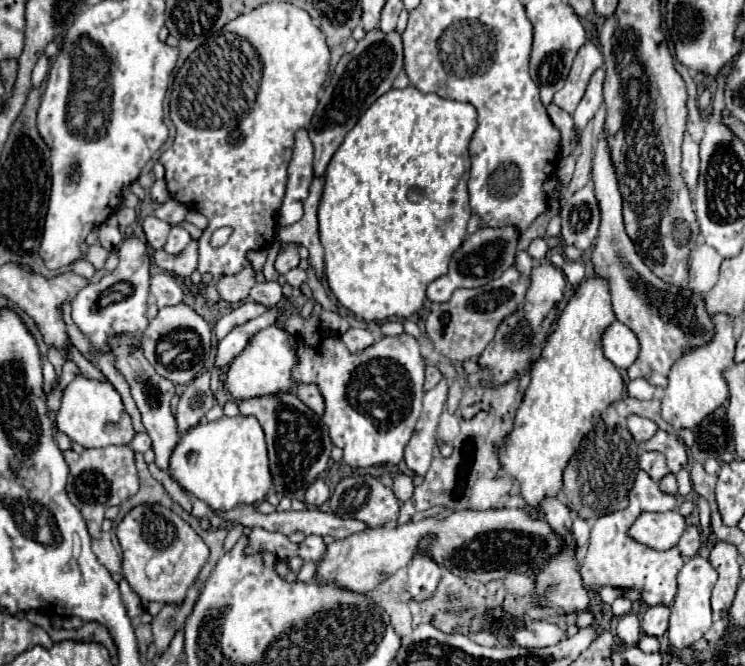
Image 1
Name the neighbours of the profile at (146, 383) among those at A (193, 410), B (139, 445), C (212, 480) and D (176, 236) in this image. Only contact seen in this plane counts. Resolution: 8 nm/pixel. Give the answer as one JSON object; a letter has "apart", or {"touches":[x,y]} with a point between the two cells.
{"A":{"touches":[176,425]},"B":{"touches":[149,437]},"C":{"touches":[173,451]},"D":"apart"}

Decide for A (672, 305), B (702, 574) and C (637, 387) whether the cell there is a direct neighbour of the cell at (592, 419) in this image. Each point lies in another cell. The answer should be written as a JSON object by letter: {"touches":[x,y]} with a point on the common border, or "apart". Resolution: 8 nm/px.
{"A":{"touches":[608,294]},"B":"apart","C":{"touches":[624,387]}}

